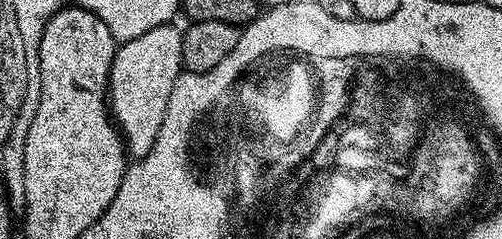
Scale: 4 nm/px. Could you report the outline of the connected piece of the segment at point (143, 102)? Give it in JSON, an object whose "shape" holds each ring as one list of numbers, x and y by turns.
{"shape":[[163,23,142,33,142,37,134,37,117,46,112,72,108,74,106,98,110,104,111,118,124,140,127,154,133,160,150,153,154,137,158,137,158,129,162,129,170,93,184,66,183,40,179,26,176,28,172,23]]}

